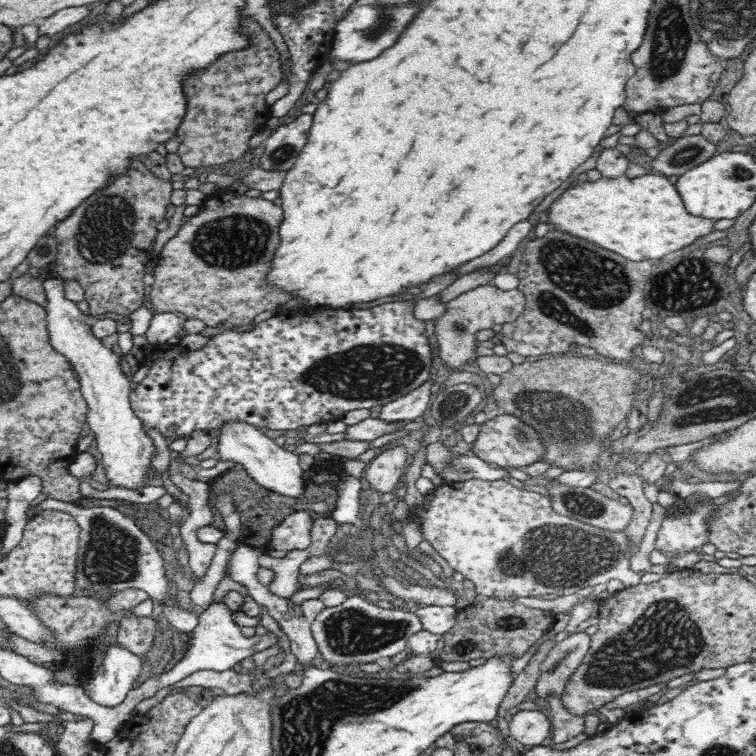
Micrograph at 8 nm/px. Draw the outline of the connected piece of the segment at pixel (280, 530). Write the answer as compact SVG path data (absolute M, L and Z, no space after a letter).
M297 511L290 514L274 530L270 550L267 556L272 558L285 558L292 550L304 550L312 544L313 520L308 512Z

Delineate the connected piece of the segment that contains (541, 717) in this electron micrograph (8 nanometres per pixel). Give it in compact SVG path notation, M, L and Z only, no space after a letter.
M521 710L509 717L509 731L524 746L540 746L552 731L546 711Z

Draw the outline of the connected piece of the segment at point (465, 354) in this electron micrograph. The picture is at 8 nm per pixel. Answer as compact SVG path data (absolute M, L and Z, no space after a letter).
M492 283L475 287L469 292L454 297L445 303L446 312L435 319L434 336L440 350L439 357L450 368L460 368L466 362L478 357L476 346L476 332L484 328L492 328L496 324L512 322L522 314L526 304L526 297L520 290L499 290Z

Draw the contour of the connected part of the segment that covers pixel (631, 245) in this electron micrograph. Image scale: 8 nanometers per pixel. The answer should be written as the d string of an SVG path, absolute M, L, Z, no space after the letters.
M646 174L638 178L628 178L625 175L618 178L602 177L594 182L584 182L578 184L570 190L566 190L560 198L556 198L548 210L548 225L566 232L570 236L588 240L600 248L612 250L624 258L634 262L658 260L674 250L680 250L688 244L692 244L698 238L710 234L714 231L714 221L704 220L704 218L694 218L686 212L682 198L678 190L674 188L665 175Z

